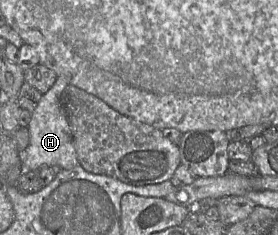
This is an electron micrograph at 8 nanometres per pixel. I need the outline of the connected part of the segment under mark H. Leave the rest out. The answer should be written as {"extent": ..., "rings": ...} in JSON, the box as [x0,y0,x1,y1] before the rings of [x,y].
{"extent":[21,76,79,172],"rings":[[[57,76],[53,86],[44,94],[33,110],[28,130],[30,142],[21,153],[23,172],[38,170],[43,165],[51,165],[58,169],[72,169],[79,164],[76,149],[70,132],[69,122],[61,104],[61,96],[69,85],[67,78]]]}

